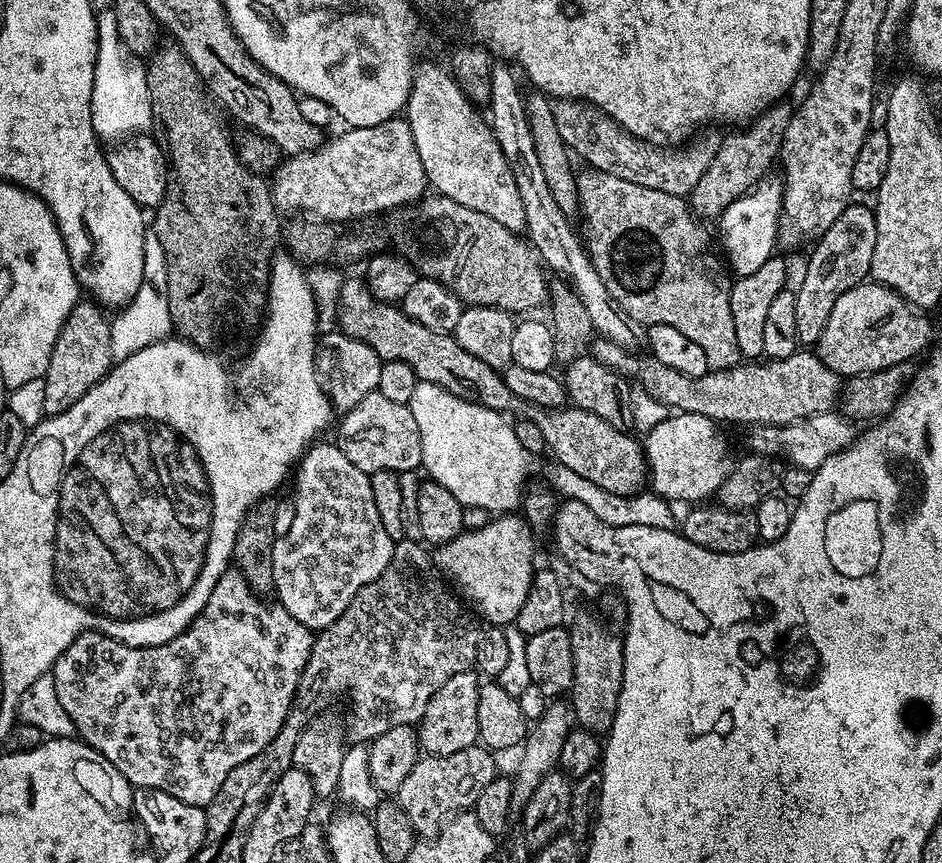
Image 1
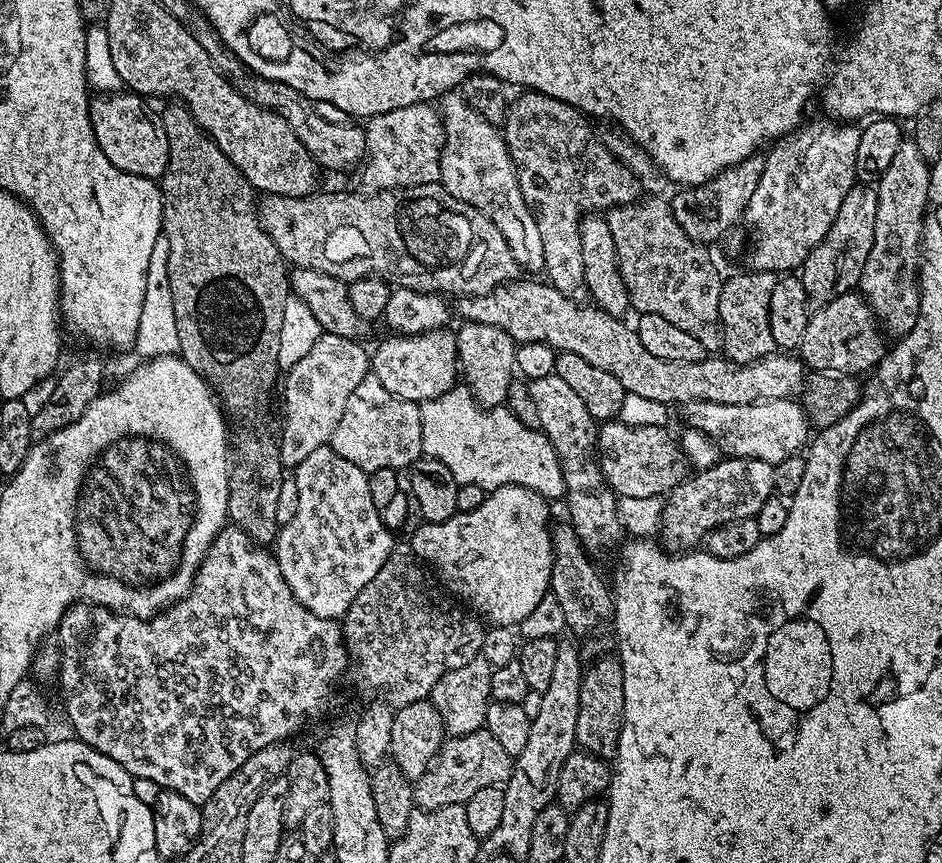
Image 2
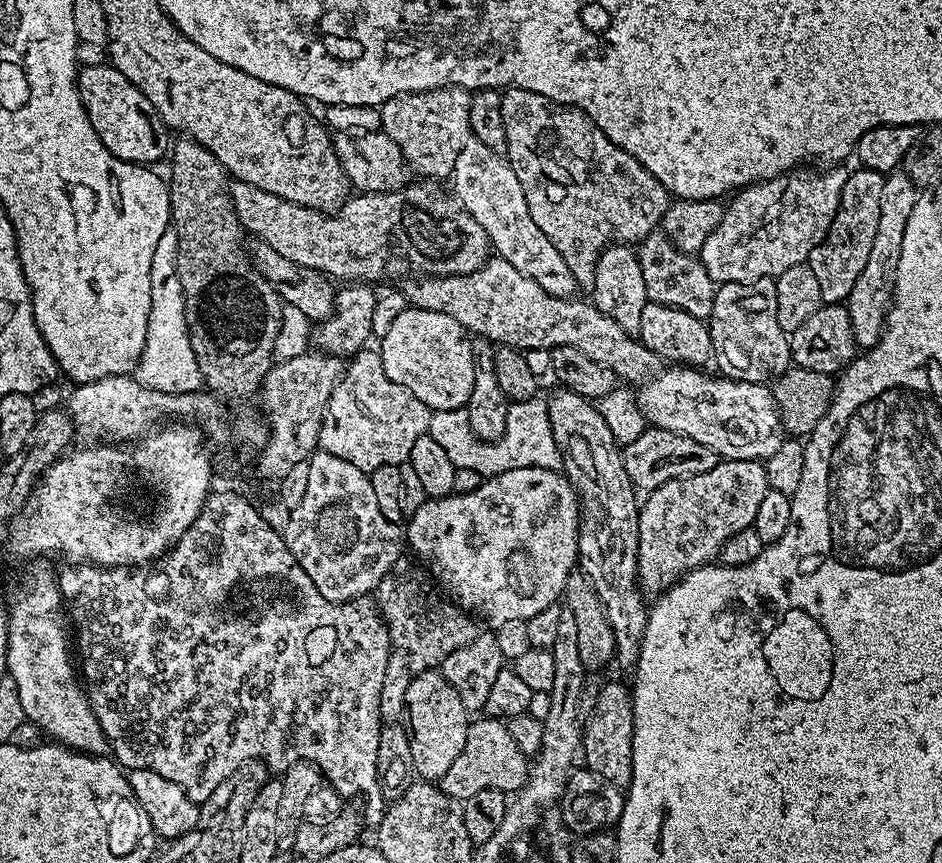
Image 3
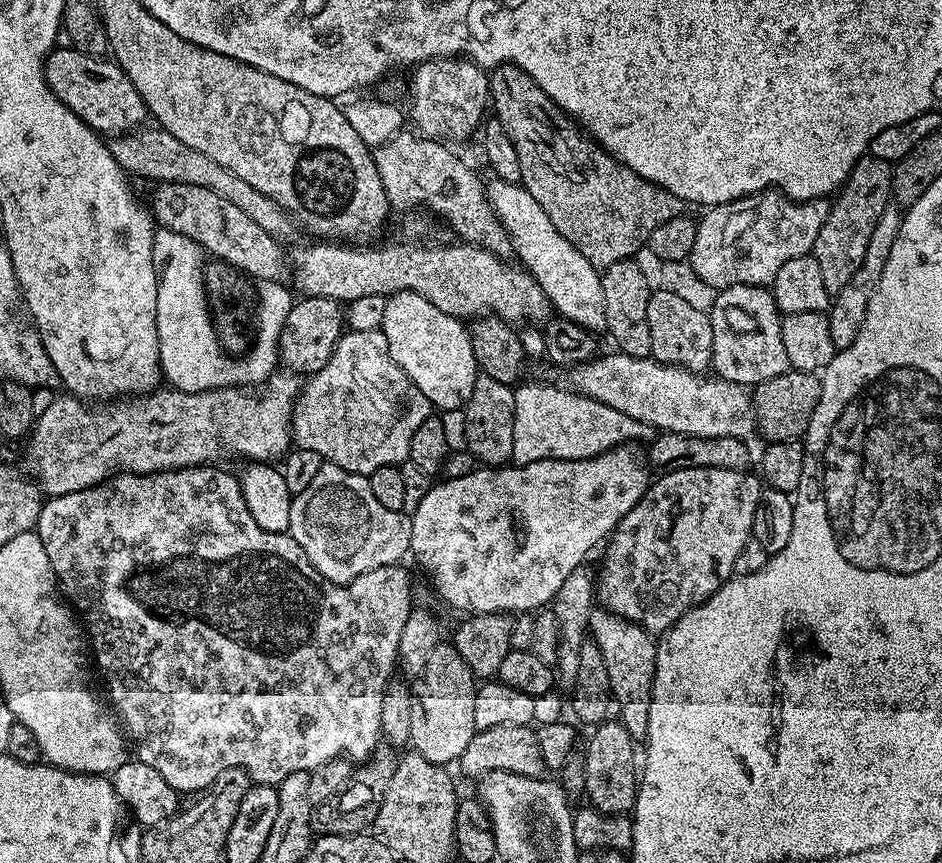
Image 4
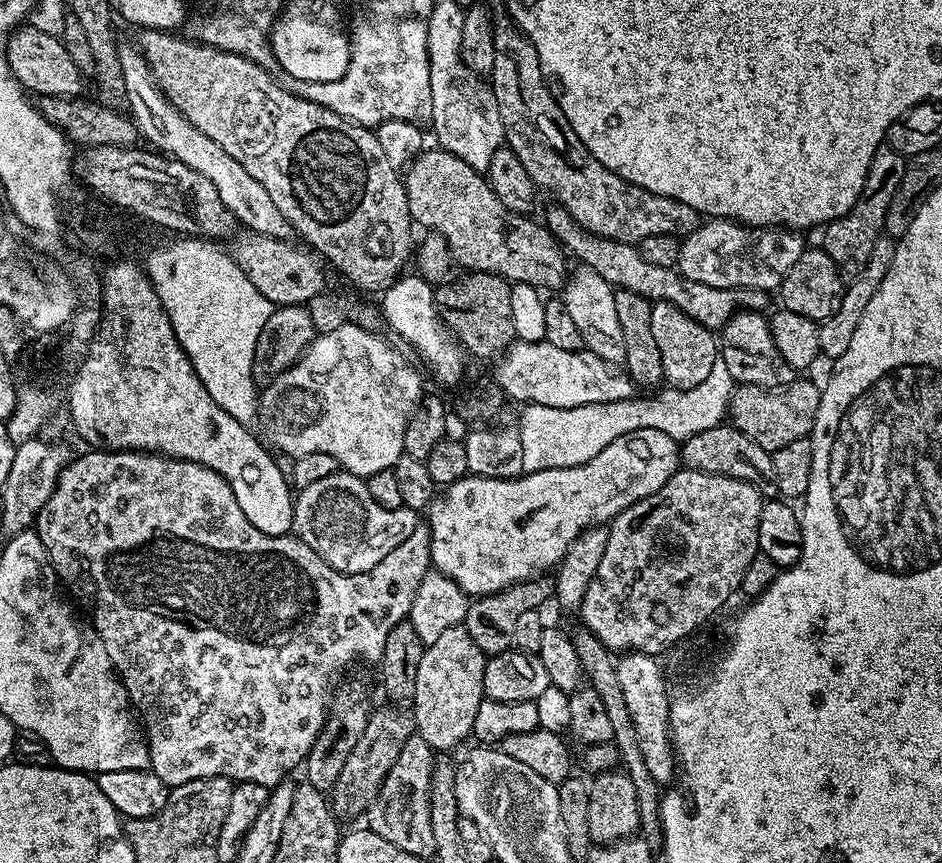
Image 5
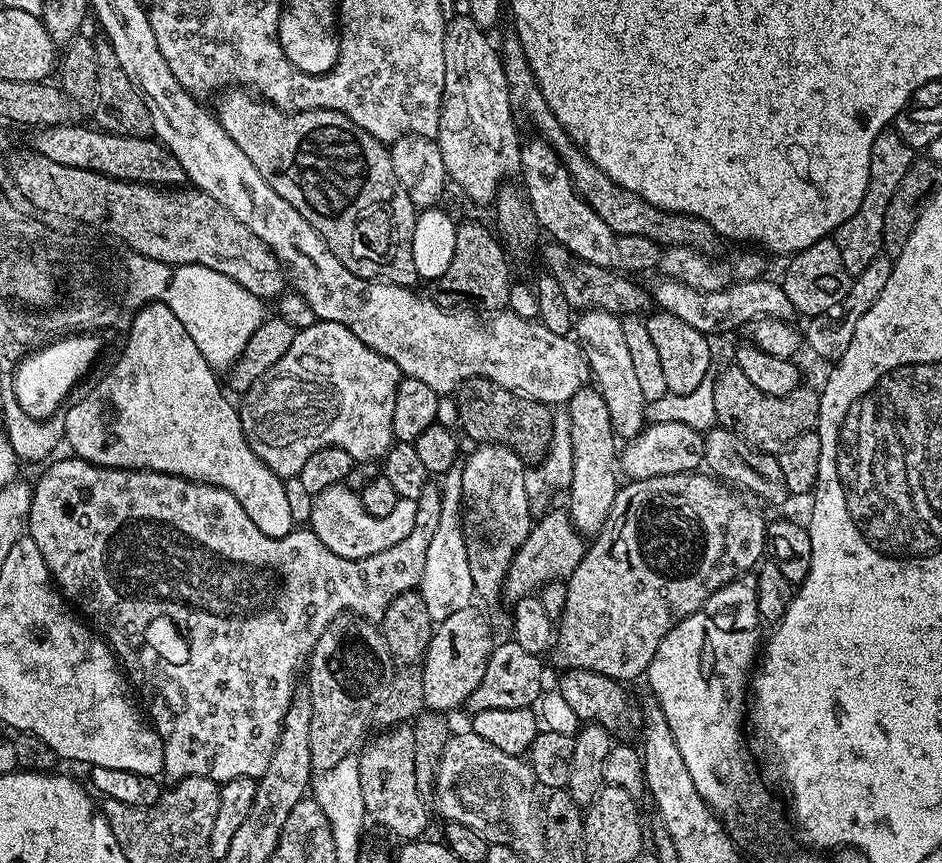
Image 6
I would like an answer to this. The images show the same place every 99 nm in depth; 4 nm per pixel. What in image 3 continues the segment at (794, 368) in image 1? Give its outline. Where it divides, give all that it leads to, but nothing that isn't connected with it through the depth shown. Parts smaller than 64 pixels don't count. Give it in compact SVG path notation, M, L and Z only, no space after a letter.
M489 258L478 271L470 274L412 274L403 284L403 294L411 307L453 317L469 334L496 346L517 350L574 346L574 350L582 350L586 358L598 362L601 368L621 381L643 382L657 375L662 368L660 357L640 343L633 333L622 330L614 318L598 310L595 304L587 299L546 294L534 278L522 274L522 270L514 270L510 262L499 258Z

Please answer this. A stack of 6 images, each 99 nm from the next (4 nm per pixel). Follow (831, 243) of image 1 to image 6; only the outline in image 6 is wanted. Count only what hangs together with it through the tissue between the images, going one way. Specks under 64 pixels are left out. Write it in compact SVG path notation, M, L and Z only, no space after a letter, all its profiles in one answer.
M889 126L882 129L878 138L874 138L874 146L870 150L870 174L866 182L866 194L862 198L862 206L858 206L858 210L850 214L850 218L846 218L846 222L842 222L842 226L838 226L834 233L836 245L842 254L842 262L852 277L862 274L862 270L866 270L866 266L870 266L870 262L874 262L874 258L883 253L883 215L886 214L890 198L893 197L894 190L898 189L899 182L910 169L913 159L914 150L896 133L895 127Z

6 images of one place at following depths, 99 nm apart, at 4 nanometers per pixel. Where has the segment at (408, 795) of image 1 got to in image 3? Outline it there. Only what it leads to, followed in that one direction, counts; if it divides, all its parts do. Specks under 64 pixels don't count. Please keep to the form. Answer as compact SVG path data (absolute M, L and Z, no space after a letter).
M483 718L473 719L468 726L468 737L458 758L438 781L438 786L447 796L455 800L470 798L470 794L478 794L478 790L493 788L505 794L517 793L529 776L529 757L518 750L518 742L510 738L510 730L503 720Z

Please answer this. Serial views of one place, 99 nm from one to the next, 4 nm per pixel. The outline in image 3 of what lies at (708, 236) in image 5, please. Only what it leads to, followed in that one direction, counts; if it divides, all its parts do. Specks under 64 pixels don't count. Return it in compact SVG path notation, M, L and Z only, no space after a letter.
M832 166L820 173L804 171L808 170L749 184L727 201L722 222L714 226L714 234L706 238L706 246L698 253L700 264L716 285L778 277L790 270L790 266L805 263L810 250L826 238L849 169Z

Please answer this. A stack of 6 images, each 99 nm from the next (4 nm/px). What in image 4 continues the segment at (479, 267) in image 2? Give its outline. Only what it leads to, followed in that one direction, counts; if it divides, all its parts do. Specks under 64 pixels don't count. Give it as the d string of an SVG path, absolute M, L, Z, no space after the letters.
M159 126L148 127L125 132L122 136L113 136L107 141L114 162L118 162L118 166L124 169L125 173L133 177L134 175L145 176L146 179L152 180L151 182L206 186L214 190L214 194L234 202L234 206L238 206L238 210L243 210L253 222L258 222L258 226L262 226L266 234L270 234L275 240L287 241L286 238L292 232L294 220L285 208L278 206L278 202L274 202L274 198L266 198L262 190L254 190L250 182L242 182L238 174L234 174L228 168L218 166L214 158L206 158L202 150L190 150L190 146L186 146L186 142L178 142L174 134L164 131Z

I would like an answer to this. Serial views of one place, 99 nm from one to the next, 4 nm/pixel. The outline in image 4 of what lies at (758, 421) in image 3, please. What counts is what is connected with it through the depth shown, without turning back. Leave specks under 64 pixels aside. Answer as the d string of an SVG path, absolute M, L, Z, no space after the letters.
M619 350L613 353L613 356L601 355L575 365L571 369L571 387L583 396L594 398L606 406L614 406L614 410L660 432L704 438L729 436L744 440L751 432L757 431L756 410L745 385L732 384L719 378L707 380L707 375L660 364L643 356L627 356Z

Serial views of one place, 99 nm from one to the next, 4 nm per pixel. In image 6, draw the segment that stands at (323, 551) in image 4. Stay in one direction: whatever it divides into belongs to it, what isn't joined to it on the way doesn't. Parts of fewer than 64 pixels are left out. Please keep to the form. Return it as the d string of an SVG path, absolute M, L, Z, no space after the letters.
M335 484L312 497L313 509L310 510L308 524L326 550L342 558L361 560L402 542L402 538L410 534L414 527L415 500L401 499L393 512L386 514L386 518L374 518L374 514L369 514L366 506L362 506L359 495L355 491L347 492L346 489L344 484Z

